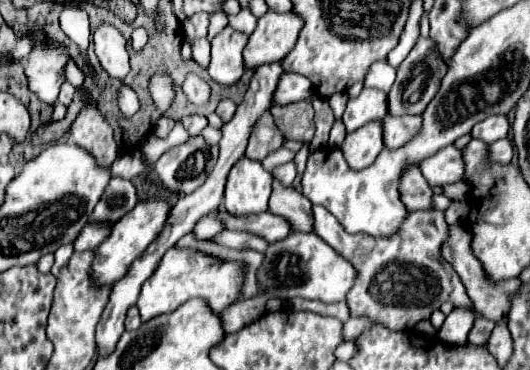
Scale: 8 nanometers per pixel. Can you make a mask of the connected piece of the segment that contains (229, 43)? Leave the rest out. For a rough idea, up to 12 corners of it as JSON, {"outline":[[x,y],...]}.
{"outline":[[227,27],[211,43],[207,73],[221,85],[245,73],[247,35]]}

